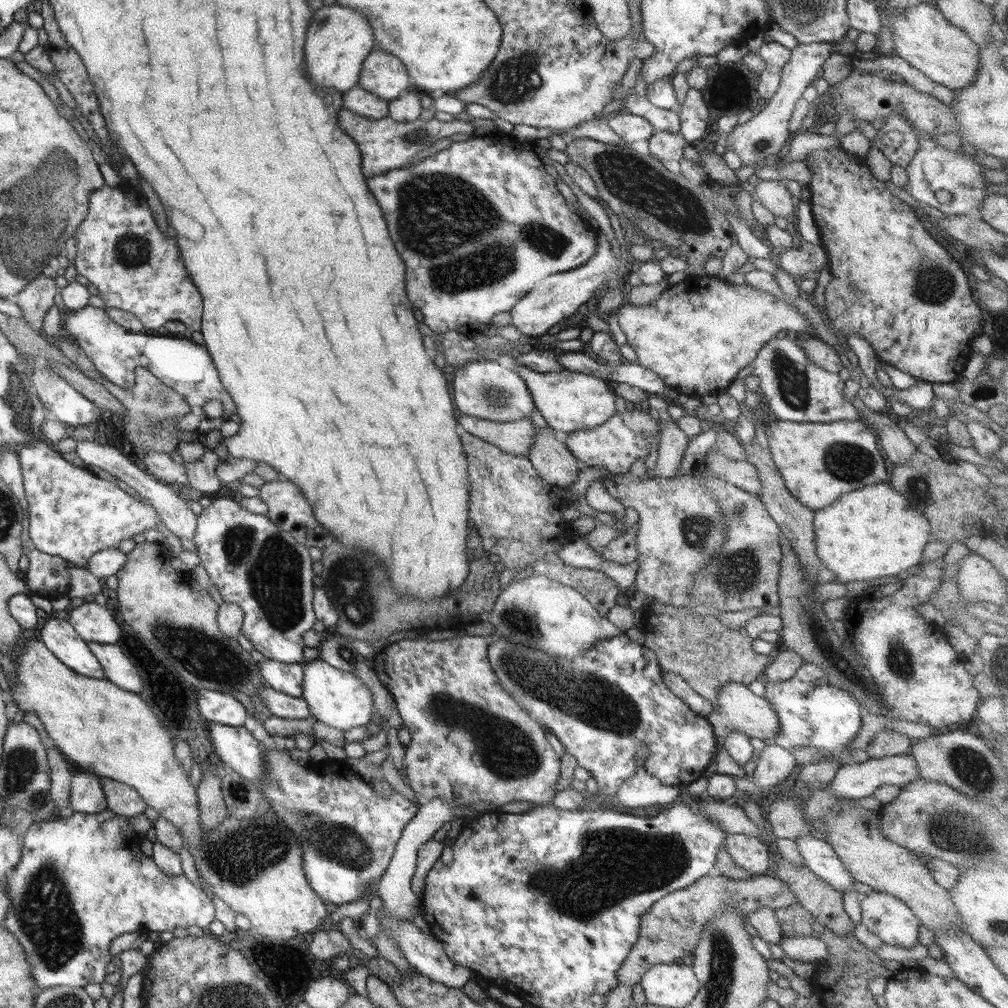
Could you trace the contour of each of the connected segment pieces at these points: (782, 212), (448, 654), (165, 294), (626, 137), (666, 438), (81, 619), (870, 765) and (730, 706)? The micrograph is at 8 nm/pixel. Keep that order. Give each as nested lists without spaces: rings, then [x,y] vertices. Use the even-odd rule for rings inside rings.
[[[761,180],[750,190],[754,192],[754,200],[761,202],[772,214],[789,220],[794,216],[797,200],[783,182]]]
[[[472,634],[457,635],[453,639],[445,640],[427,640],[426,637],[402,639],[393,642],[378,652],[372,659],[372,668],[378,675],[378,678],[385,684],[385,687],[391,692],[395,700],[397,711],[401,716],[404,724],[411,733],[411,742],[405,747],[405,758],[403,768],[406,773],[406,784],[414,791],[414,796],[420,801],[430,799],[442,799],[446,802],[454,801],[458,805],[469,805],[479,802],[489,802],[490,808],[497,810],[510,802],[526,801],[536,803],[537,805],[552,805],[554,796],[557,794],[556,784],[560,776],[560,756],[550,746],[547,739],[547,732],[527,714],[521,706],[515,703],[515,700],[500,686],[498,677],[495,675],[493,666],[487,659],[487,644],[483,636],[472,636]]]
[[[106,185],[94,191],[90,199],[90,212],[86,220],[77,228],[74,238],[77,240],[77,255],[74,266],[79,279],[88,285],[98,288],[98,295],[107,308],[118,308],[134,314],[146,329],[159,330],[168,322],[180,322],[191,331],[200,331],[201,318],[204,316],[204,298],[194,284],[185,261],[181,248],[172,236],[166,236],[144,200],[144,206],[130,198],[118,187]]]
[[[618,113],[612,118],[602,116],[602,120],[606,121],[624,142],[628,143],[649,140],[655,132],[654,126],[648,120],[630,113]]]
[[[664,421],[662,423],[658,459],[653,469],[656,477],[672,478],[677,476],[680,461],[692,438],[680,430],[674,422]]]
[[[86,601],[73,608],[68,614],[68,621],[89,643],[116,644],[122,636],[112,612],[95,601]]]
[[[909,753],[883,758],[872,758],[863,764],[848,763],[842,765],[834,779],[830,781],[827,791],[834,797],[856,801],[861,798],[873,796],[880,786],[893,785],[904,787],[904,785],[919,778],[918,769],[915,768],[915,760]]]
[[[727,682],[723,684],[717,694],[717,705],[715,710],[707,716],[711,724],[714,736],[716,737],[716,748],[713,759],[708,764],[706,772],[702,776],[708,777],[717,773],[716,757],[722,750],[725,743],[726,735],[733,730],[743,732],[746,736],[760,738],[761,740],[769,739],[772,741],[774,735],[779,731],[779,720],[773,704],[768,702],[765,697],[754,695],[748,685],[737,682]]]

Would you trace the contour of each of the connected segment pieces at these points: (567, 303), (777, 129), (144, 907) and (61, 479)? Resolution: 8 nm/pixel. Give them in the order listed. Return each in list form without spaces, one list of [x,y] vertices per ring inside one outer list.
[[[600,228],[595,229],[597,232],[597,251],[594,256],[582,266],[570,270],[568,272],[561,272],[543,279],[530,289],[524,298],[512,307],[510,316],[512,322],[510,325],[518,329],[524,336],[541,336],[548,333],[548,331],[559,324],[561,320],[570,318],[578,312],[578,308],[586,305],[589,298],[593,296],[596,289],[604,287],[605,282],[616,278],[620,270],[630,269],[634,263],[626,251],[626,245],[623,245],[623,253],[616,256],[610,249],[611,243],[608,237],[601,232]]]
[[[812,42],[810,44],[799,44],[791,50],[790,60],[779,70],[780,87],[774,96],[768,100],[768,104],[758,111],[748,122],[737,123],[730,132],[730,136],[723,145],[725,150],[736,152],[740,157],[742,166],[761,166],[778,154],[785,151],[786,144],[791,138],[789,133],[789,120],[793,115],[796,103],[802,99],[802,93],[806,87],[820,77],[824,61],[831,55],[830,51],[834,43]]]
[[[108,808],[100,814],[74,812],[70,818],[33,822],[25,833],[21,859],[5,878],[10,912],[3,926],[24,946],[38,991],[44,987],[84,988],[88,983],[100,984],[111,962],[110,943],[122,934],[172,932],[178,926],[198,926],[207,932],[216,920],[212,898],[205,889],[184,874],[170,876],[162,872],[153,858],[140,852],[136,836],[129,818],[118,816]]]
[[[33,440],[20,446],[16,451],[20,456],[21,471],[24,473],[25,496],[29,501],[29,537],[40,553],[60,557],[74,567],[86,568],[85,564],[97,552],[108,548],[118,549],[122,540],[133,538],[150,528],[157,529],[156,522],[161,522],[147,498],[140,496],[145,502],[140,503],[130,493],[120,489],[116,483],[98,477],[85,466],[70,463],[46,440]]]

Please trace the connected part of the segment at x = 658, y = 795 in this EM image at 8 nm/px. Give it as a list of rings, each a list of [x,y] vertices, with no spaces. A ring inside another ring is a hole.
[[[640,766],[632,778],[620,785],[614,797],[622,806],[644,808],[654,804],[670,804],[670,802],[676,804],[676,800],[680,800],[680,790],[680,786],[662,784],[658,778],[650,776],[646,769]]]

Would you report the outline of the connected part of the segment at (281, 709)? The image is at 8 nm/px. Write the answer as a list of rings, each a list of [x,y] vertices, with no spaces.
[[[262,687],[259,698],[274,716],[287,719],[306,719],[310,716],[307,702],[303,698],[293,697],[272,687]]]

